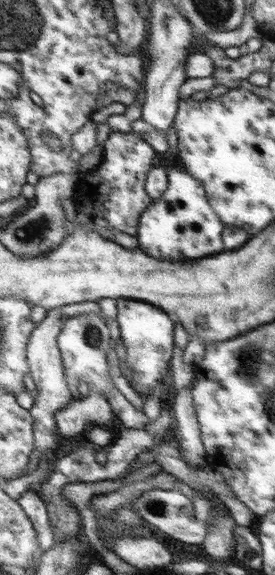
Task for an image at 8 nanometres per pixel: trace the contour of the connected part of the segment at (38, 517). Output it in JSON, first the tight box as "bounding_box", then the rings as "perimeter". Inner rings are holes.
{"bounding_box":[18,487,56,552],"perimeter":[[[30,487],[18,497],[20,505],[23,505],[27,516],[35,525],[36,532],[39,533],[39,538],[42,538],[42,549],[46,552],[55,546],[56,535],[50,525],[47,506],[41,499],[36,488]]]}

